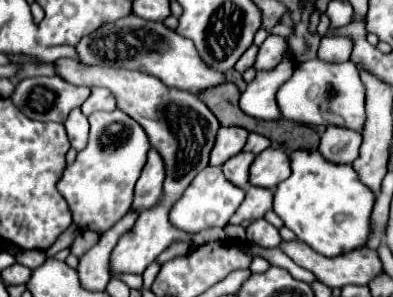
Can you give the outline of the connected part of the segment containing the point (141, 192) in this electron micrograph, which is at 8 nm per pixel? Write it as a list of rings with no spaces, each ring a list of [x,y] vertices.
[[[156,150],[148,152],[148,162],[136,182],[134,192],[134,204],[132,210],[146,210],[152,208],[162,194],[162,182],[164,182],[164,162]]]

